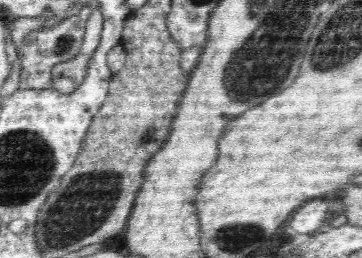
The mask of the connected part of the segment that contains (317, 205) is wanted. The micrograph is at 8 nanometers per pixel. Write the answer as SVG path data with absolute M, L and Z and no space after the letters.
M312 199L300 209L294 211L290 219L291 235L306 234L310 235L324 225L324 219L328 219L328 201L326 199Z

